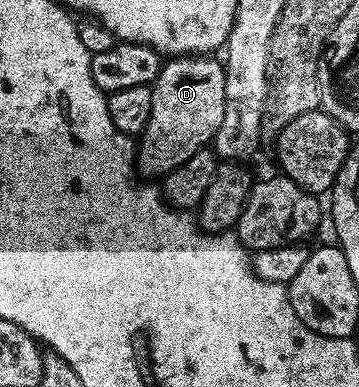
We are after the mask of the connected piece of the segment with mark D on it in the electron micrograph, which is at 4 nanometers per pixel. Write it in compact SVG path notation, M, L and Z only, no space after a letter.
M192 54L190 56L176 56L168 59L162 65L154 84L150 85L153 106L149 110L149 122L145 122L145 130L137 138L135 162L144 177L162 178L167 176L181 162L186 162L197 150L208 147L214 141L217 130L221 130L221 121L225 119L225 74L226 67L219 64L207 54Z

